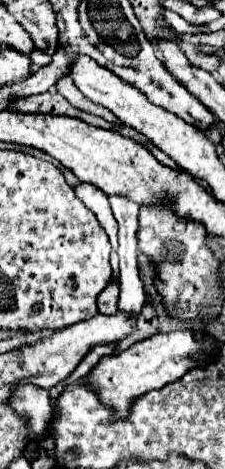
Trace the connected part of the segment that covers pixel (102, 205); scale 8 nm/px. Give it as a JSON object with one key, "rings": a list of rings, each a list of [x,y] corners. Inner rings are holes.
{"rings":[[[84,183],[82,185],[76,185],[74,189],[76,189],[78,197],[82,197],[82,203],[88,205],[96,213],[96,219],[100,221],[102,229],[110,237],[112,249],[116,251],[118,249],[118,225],[114,221],[114,215],[110,213],[108,195],[104,195],[102,191],[98,191],[94,185],[84,185]]]}

